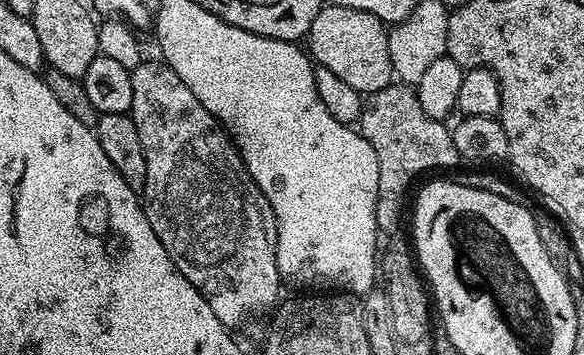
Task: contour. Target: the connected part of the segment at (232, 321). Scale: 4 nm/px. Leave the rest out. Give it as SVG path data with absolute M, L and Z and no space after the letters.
M144 61L131 71L131 80L133 81L133 105L129 114L133 125L137 125L137 137L141 137L141 149L145 149L145 169L147 170L147 180L141 192L143 214L149 221L151 233L157 236L161 245L165 245L165 253L169 253L173 265L177 265L177 269L191 282L193 289L197 289L197 293L205 297L209 309L217 313L217 321L221 321L228 329L235 329L238 323L246 321L247 315L255 315L258 311L265 310L266 307L274 308L280 298L281 280L277 269L277 221L273 209L265 193L261 193L261 189L253 181L253 177L247 175L247 171L243 168L243 158L231 142L231 136L224 131L223 124L215 120L213 113L209 113L209 109L205 109L205 105L201 105L201 101L197 101L193 93L189 93L189 85L185 85L185 81L181 81L181 77L177 77L177 73L173 73L171 67L162 61L156 61L156 63Z

